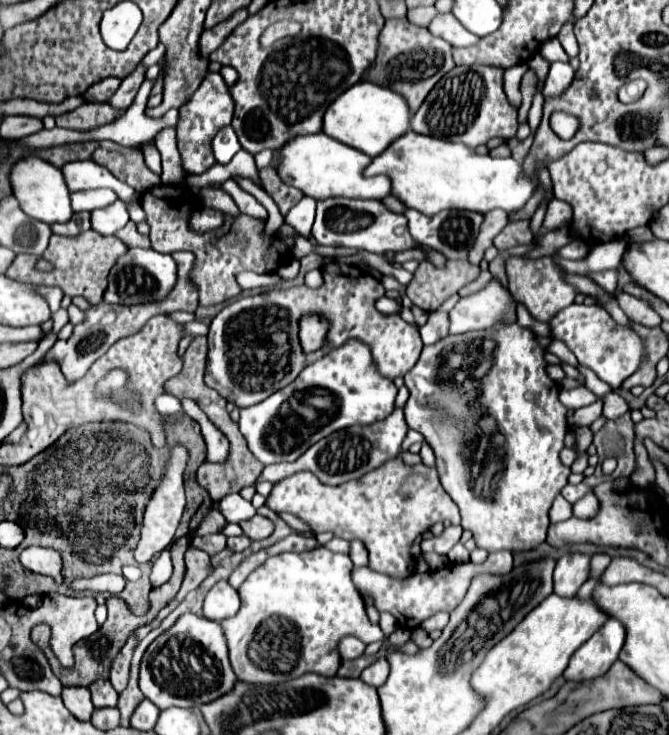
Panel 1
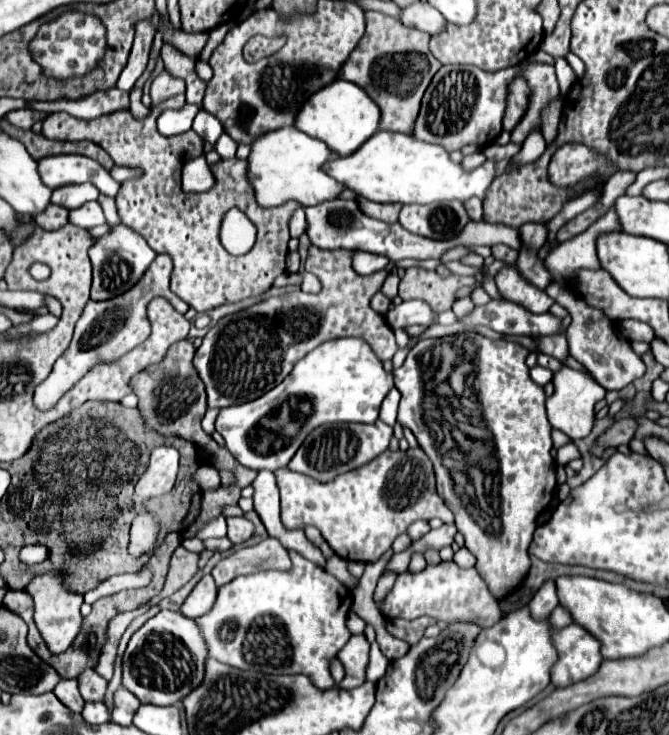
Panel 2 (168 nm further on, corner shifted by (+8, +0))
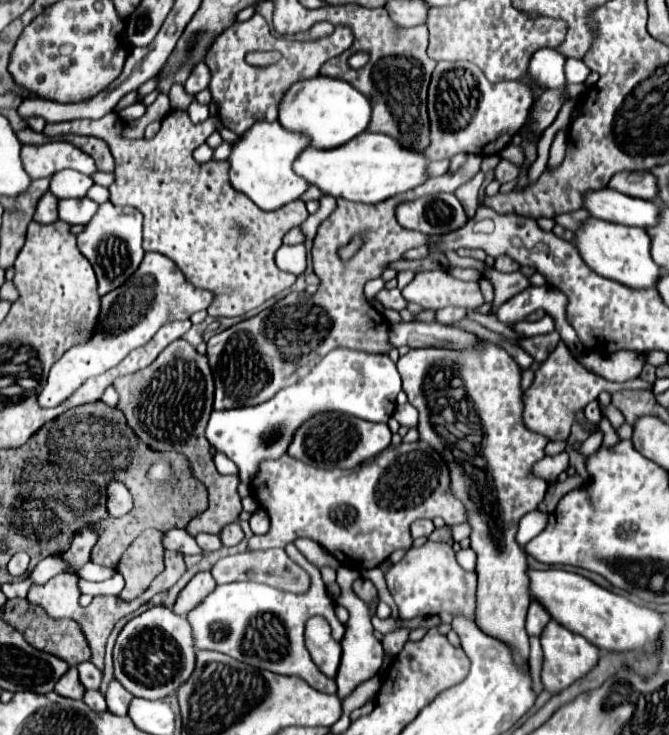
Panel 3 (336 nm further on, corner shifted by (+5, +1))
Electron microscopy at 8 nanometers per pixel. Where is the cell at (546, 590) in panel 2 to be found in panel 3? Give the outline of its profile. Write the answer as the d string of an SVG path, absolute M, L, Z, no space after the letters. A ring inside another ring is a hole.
M532 601L530 609L528 609L528 619L526 619L526 631L528 631L528 635L540 635L550 619L552 617L546 611L546 607L542 607L538 601Z

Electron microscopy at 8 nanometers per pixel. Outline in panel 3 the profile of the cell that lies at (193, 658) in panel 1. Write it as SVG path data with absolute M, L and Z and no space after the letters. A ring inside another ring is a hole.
M158 605L134 617L120 631L114 647L114 675L134 697L166 699L188 681L196 665L196 649L190 623L172 609Z

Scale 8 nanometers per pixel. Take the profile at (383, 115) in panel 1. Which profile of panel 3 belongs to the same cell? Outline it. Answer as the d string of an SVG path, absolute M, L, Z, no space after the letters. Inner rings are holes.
M326 75L298 81L284 95L282 105L278 109L278 121L290 131L306 133L316 149L336 149L352 137L358 137L362 131L368 129L370 117L372 107L358 89L354 89L348 81L332 79Z

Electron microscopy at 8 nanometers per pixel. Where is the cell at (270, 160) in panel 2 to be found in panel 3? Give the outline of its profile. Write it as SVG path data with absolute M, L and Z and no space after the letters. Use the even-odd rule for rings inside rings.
M278 121L254 123L242 135L242 141L232 147L232 155L230 155L232 187L236 191L246 193L264 211L276 211L276 209L284 207L286 203L300 199L308 191L310 183L304 177L298 177L298 173L294 173L292 165L304 149L312 147L310 143L312 143L310 137L286 129Z

